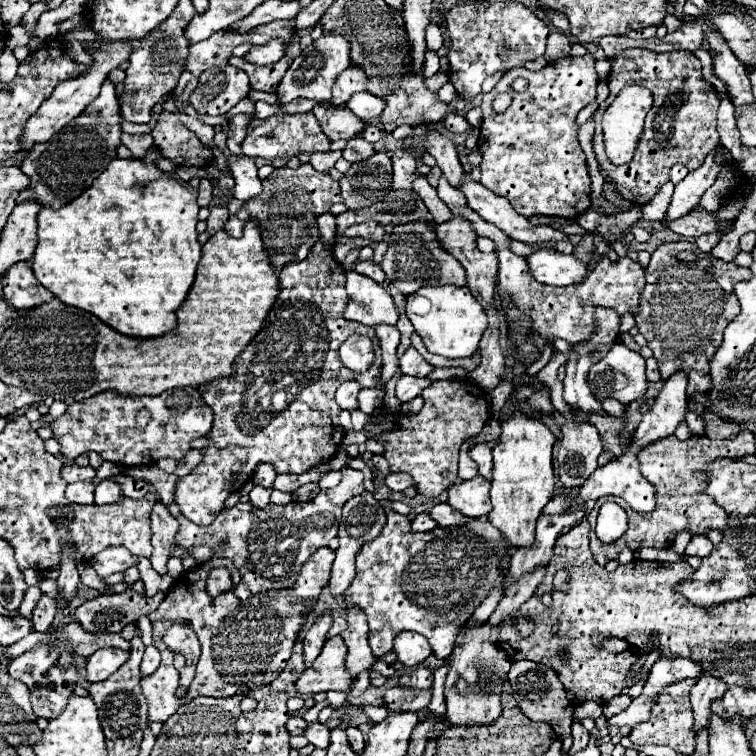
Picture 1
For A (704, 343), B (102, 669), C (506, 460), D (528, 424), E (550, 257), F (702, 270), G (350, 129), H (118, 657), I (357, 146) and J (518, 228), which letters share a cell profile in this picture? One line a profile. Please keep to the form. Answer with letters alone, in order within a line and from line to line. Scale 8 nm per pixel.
A F
B H
C D
E
G
I
J

